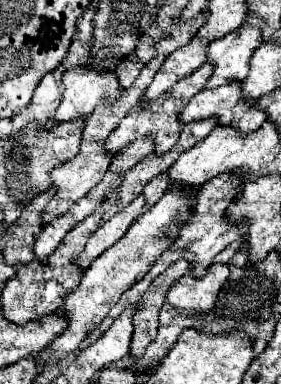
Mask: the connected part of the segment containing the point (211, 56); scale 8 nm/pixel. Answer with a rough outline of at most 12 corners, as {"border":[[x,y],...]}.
{"border":[[243,23],[209,45],[209,89],[243,81],[263,43],[261,27]]}

